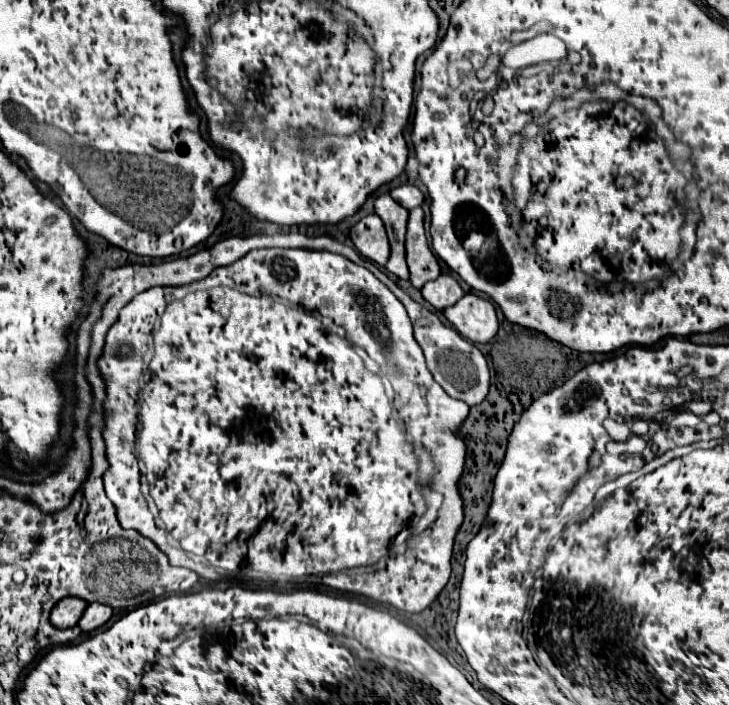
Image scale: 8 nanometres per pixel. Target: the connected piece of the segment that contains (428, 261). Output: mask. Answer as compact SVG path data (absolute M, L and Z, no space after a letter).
M416 207L410 211L408 233L406 233L406 259L410 269L410 281L416 289L422 289L428 281L440 277L440 265L432 253L426 231L424 231L424 209Z

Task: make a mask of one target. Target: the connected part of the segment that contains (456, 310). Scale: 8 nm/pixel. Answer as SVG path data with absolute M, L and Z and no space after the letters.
M466 293L458 303L444 309L446 319L472 343L488 343L498 333L498 315L488 299Z

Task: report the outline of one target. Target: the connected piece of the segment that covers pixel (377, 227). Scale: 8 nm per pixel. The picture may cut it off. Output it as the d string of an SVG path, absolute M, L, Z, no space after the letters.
M368 215L368 217L360 219L350 229L350 237L352 237L356 249L364 257L368 257L370 261L374 261L380 267L384 267L388 263L390 241L388 241L388 235L386 235L384 221L378 215Z

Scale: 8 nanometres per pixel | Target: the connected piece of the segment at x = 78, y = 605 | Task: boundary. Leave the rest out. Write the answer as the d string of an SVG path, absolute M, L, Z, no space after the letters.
M64 597L62 601L58 601L54 605L54 609L50 613L50 621L60 629L74 627L86 607L88 607L88 603L80 597Z

